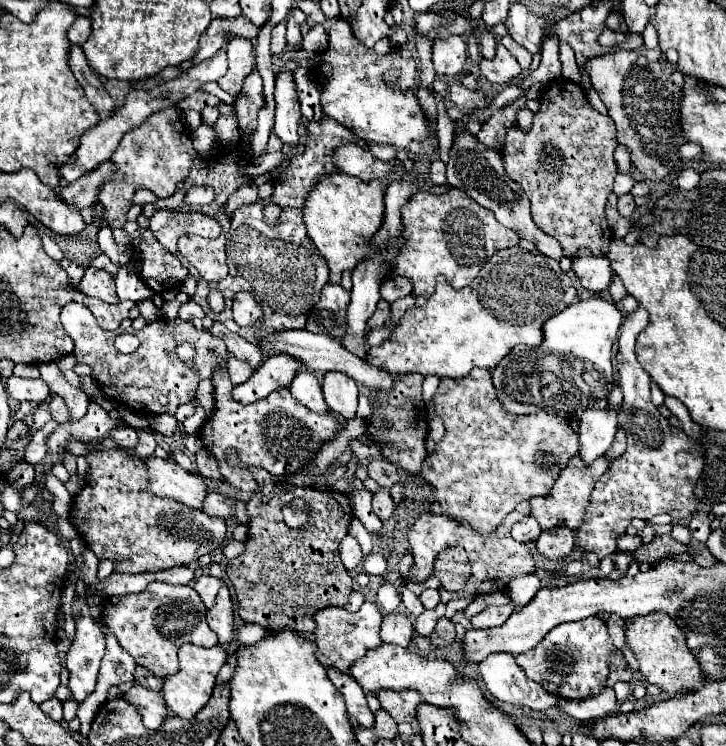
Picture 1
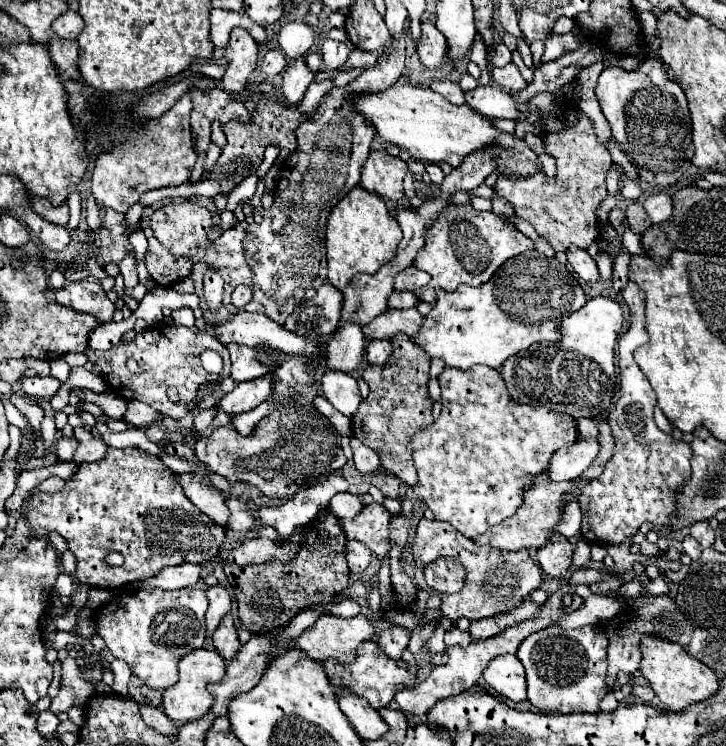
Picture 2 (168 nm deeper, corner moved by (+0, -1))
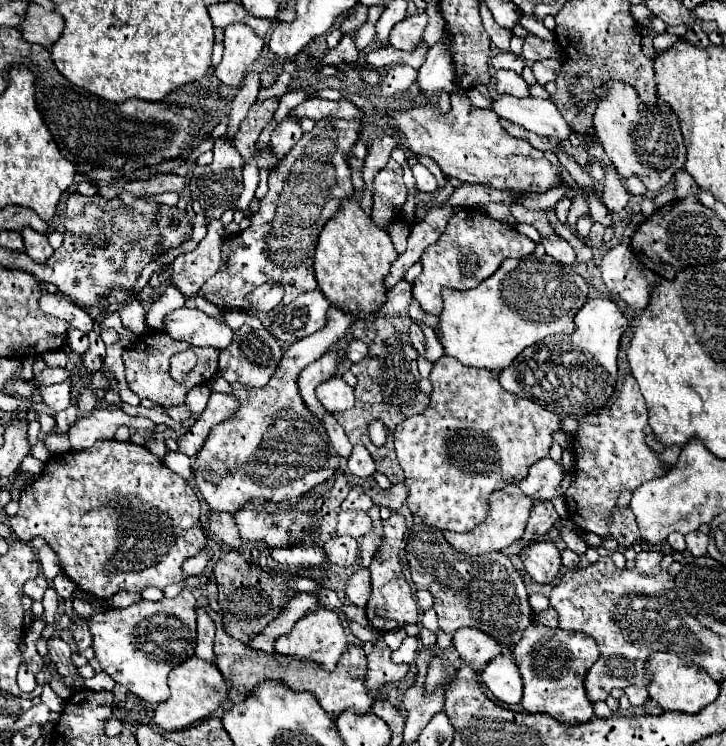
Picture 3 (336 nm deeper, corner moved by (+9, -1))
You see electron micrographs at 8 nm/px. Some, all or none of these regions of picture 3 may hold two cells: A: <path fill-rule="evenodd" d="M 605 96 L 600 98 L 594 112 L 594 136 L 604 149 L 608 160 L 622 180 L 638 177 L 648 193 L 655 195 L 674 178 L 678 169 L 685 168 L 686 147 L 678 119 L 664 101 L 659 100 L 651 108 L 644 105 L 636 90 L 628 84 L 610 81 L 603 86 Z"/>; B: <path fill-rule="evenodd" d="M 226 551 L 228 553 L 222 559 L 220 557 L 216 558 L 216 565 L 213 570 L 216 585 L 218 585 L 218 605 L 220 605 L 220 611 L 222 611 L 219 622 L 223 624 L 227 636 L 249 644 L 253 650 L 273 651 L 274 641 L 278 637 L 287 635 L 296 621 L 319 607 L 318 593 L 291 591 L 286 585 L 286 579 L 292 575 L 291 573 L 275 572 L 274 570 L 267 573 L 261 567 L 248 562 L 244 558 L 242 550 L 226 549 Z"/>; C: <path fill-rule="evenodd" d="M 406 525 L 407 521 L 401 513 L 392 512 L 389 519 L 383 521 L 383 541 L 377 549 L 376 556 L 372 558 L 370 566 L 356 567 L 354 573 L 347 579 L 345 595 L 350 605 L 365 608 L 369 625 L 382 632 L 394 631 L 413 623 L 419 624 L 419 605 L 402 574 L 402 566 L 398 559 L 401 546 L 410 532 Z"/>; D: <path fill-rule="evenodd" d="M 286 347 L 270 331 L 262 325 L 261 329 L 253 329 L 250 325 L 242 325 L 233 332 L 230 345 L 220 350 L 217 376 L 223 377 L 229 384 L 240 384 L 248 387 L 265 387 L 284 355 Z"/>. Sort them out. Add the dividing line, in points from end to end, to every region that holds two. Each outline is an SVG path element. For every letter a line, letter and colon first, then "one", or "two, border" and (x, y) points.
A: one
B: two, border (295, 592), (275, 617), (249, 641), (249, 644)
C: two, border (367, 568), (370, 578), (370, 594), (365, 607)
D: one

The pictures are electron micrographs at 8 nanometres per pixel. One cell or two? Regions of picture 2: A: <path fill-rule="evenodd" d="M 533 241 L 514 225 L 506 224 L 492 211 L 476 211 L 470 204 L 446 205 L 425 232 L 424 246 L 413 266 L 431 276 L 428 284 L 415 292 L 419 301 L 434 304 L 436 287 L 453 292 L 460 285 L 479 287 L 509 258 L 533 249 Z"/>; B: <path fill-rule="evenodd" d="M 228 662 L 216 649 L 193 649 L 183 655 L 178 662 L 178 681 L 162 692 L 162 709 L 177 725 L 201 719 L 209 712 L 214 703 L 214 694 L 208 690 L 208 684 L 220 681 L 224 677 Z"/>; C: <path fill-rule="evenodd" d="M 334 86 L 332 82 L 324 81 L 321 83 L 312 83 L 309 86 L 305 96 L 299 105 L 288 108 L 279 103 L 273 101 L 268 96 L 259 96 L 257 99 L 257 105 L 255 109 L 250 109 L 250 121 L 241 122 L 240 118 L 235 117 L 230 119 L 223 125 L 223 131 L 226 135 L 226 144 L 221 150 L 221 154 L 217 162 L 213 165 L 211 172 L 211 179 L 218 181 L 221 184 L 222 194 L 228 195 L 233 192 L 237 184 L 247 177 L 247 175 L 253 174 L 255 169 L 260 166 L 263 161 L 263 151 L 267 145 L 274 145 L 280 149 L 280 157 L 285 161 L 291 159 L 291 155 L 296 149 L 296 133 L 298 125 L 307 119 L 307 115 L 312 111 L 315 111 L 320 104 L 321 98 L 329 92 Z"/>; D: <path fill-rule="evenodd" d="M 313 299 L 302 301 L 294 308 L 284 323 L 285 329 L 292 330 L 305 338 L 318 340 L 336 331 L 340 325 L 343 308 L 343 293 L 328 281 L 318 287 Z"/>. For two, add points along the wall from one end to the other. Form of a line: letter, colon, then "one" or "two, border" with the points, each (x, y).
A: one
B: one
C: one
D: one

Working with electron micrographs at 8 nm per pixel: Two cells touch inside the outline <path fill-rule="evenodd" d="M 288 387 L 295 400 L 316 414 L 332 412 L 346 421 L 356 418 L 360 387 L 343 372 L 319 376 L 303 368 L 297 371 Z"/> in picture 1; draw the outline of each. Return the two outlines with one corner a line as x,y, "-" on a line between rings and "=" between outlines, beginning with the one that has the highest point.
303,368
303,370
297,371
288,387
293,398
312,412
316,414
331,412
329,406
325,403
319,374
=
327,372
321,375
325,403
332,413
346,421
356,418
357,399
360,392
358,383
343,372

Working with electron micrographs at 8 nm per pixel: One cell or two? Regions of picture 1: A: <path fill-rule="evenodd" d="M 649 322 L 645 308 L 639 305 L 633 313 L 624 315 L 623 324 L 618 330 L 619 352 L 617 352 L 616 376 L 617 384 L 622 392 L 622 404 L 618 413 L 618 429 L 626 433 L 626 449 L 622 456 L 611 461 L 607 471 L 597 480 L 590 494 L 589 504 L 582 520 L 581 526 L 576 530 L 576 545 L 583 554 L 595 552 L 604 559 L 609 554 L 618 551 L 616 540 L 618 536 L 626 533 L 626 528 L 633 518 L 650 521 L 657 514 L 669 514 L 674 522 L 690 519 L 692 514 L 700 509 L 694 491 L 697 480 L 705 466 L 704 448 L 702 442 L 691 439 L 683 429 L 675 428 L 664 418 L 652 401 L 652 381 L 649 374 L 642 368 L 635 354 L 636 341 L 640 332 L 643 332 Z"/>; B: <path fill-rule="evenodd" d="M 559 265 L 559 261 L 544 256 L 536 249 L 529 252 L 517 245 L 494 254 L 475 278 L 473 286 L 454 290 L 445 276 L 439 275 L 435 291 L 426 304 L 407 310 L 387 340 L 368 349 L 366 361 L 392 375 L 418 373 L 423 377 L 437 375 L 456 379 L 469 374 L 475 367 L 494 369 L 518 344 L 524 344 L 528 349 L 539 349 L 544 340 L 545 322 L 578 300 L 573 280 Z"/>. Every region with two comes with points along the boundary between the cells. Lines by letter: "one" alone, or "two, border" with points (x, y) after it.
A: one
B: one

